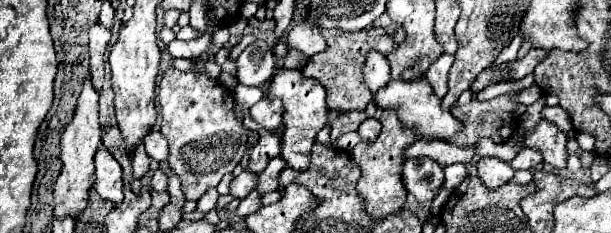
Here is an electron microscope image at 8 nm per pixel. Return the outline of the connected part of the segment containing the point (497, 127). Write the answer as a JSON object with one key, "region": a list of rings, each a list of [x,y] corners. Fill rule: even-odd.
{"region":[[[510,94],[492,98],[488,102],[470,102],[466,106],[454,106],[452,114],[464,122],[464,130],[450,142],[456,146],[468,146],[478,142],[482,136],[492,138],[496,144],[506,142],[514,132],[512,114],[518,104],[512,102]]]}

